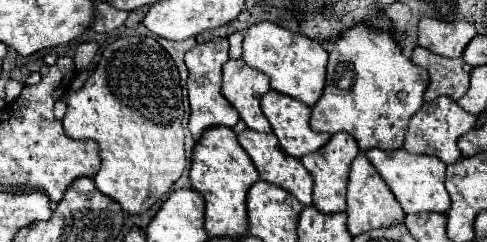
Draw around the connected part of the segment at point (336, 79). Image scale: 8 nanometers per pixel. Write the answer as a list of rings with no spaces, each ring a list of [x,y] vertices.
[[[356,25],[346,29],[342,37],[332,41],[332,51],[328,59],[328,75],[326,75],[326,87],[318,103],[312,107],[312,117],[310,117],[310,127],[312,131],[324,131],[324,133],[338,133],[346,131],[350,133],[362,151],[368,151],[372,147],[378,149],[400,149],[404,143],[404,133],[408,129],[410,117],[420,111],[424,103],[424,91],[428,85],[428,73],[426,69],[414,65],[408,57],[402,55],[400,45],[392,39],[388,31],[366,27],[366,25]]]

